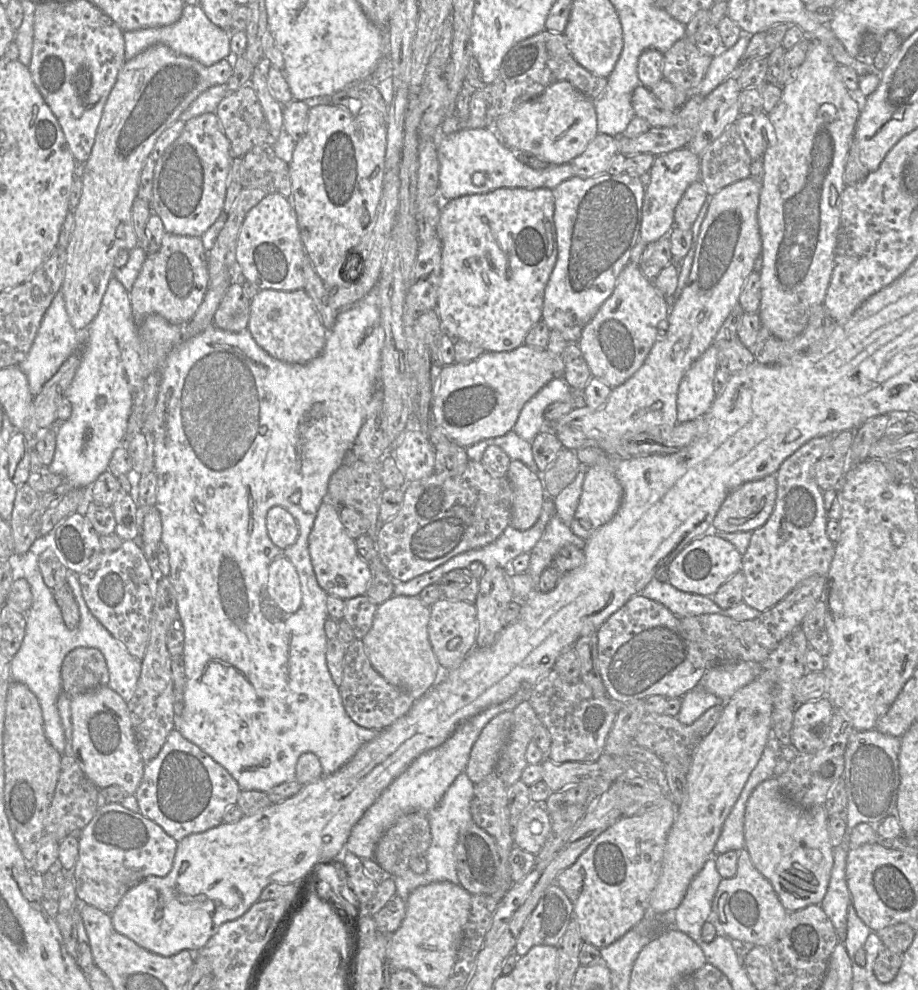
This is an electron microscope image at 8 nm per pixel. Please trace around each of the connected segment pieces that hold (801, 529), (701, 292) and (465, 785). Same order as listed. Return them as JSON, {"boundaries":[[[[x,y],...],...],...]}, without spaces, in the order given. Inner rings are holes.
{"boundaries":[[[[825,435],[809,440],[789,456],[776,473],[777,498],[774,510],[768,521],[753,531],[742,560],[742,571],[745,575],[743,602],[760,612],[765,612],[778,604],[802,581],[814,575],[828,574],[835,554],[835,544],[826,532],[829,518],[825,509],[824,491],[815,480],[815,464],[829,449],[833,436]]],[[[747,177],[745,179],[739,180],[735,183],[732,183],[724,187],[722,190],[720,190],[719,192],[717,192],[715,195],[712,196],[707,214],[700,227],[692,268],[689,277],[687,279],[687,282],[684,288],[682,289],[681,293],[679,294],[679,296],[672,302],[665,330],[662,331],[659,338],[654,343],[651,351],[649,352],[642,366],[625,383],[623,383],[618,387],[612,388],[609,398],[601,408],[592,409],[588,406],[576,407],[572,409],[568,414],[557,419],[554,423],[549,423],[547,427],[552,429],[556,426],[569,426],[572,428],[577,428],[582,432],[584,432],[585,434],[589,433],[592,430],[598,430],[599,432],[604,433],[609,437],[623,437],[623,435],[625,434],[639,434],[639,433],[648,433],[650,435],[663,435],[665,433],[670,433],[673,430],[676,423],[678,423],[677,396],[678,396],[678,389],[684,375],[692,366],[692,364],[708,349],[709,346],[712,345],[719,328],[721,327],[725,319],[728,317],[730,312],[734,309],[735,305],[739,303],[739,296],[746,283],[746,280],[748,279],[750,274],[754,271],[755,261],[761,255],[762,240],[757,216],[761,189],[762,189],[761,180],[756,180],[752,177]]],[[[462,772],[450,785],[439,804],[429,813],[431,844],[425,854],[427,871],[424,874],[416,874],[411,869],[407,869],[398,876],[391,876],[395,882],[396,896],[401,897],[406,902],[410,894],[420,886],[444,881],[460,885],[455,867],[455,846],[467,826],[475,823],[471,813],[473,795],[474,784],[466,772]]]]}

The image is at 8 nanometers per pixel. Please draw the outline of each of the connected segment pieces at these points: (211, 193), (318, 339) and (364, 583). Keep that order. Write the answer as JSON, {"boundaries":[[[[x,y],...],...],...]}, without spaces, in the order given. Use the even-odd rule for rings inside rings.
{"boundaries":[[[[215,112],[205,113],[185,122],[181,135],[156,161],[151,209],[158,215],[168,234],[201,237],[218,219],[225,202],[228,173],[233,162],[230,142]]],[[[304,289],[295,291],[259,290],[258,294],[250,300],[250,317],[247,329],[256,343],[269,355],[292,364],[306,364],[321,355],[326,345],[328,333],[312,299]]],[[[328,493],[321,503],[308,539],[309,553],[311,562],[320,587],[328,594],[337,596],[343,600],[365,595],[371,579],[371,570],[369,564],[359,555],[355,539],[346,532],[339,518],[339,507],[334,504]]]]}

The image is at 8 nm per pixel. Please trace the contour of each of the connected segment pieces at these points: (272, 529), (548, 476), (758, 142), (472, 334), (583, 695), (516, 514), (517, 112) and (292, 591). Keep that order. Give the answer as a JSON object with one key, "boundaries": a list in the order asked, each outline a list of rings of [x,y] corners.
{"boundaries":[[[[274,506],[268,510],[266,525],[271,541],[280,548],[291,546],[299,534],[295,518],[281,506]]],[[[563,448],[545,472],[546,489],[556,497],[577,476],[580,461],[575,451]]],[[[761,110],[750,115],[740,115],[736,121],[738,133],[753,161],[762,159],[768,145],[768,114]]],[[[498,188],[488,193],[470,194],[442,203],[436,236],[442,243],[442,273],[436,312],[443,330],[454,339],[467,341],[486,352],[507,352],[524,344],[529,330],[543,320],[544,292],[557,260],[557,238],[554,224],[554,197],[548,188]]],[[[553,669],[529,689],[528,700],[551,736],[547,758],[556,764],[595,762],[604,753],[607,736],[613,726],[618,705],[608,696],[597,698],[582,680],[569,683]]],[[[511,460],[506,474],[512,488],[510,525],[518,530],[531,528],[538,520],[544,496],[539,477],[519,460]]],[[[568,81],[553,83],[536,98],[497,117],[492,129],[511,150],[531,152],[551,164],[571,163],[598,134],[594,100]]],[[[278,558],[271,563],[267,588],[284,612],[293,613],[299,609],[302,601],[299,575],[288,559]]]]}

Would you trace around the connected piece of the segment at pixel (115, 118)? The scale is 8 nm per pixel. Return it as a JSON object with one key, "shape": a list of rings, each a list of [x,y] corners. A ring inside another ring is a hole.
{"shape":[[[164,44],[153,45],[125,61],[104,106],[91,155],[85,162],[82,195],[74,211],[74,229],[66,248],[66,269],[61,292],[74,329],[87,327],[98,314],[109,281],[113,278],[116,269],[114,262],[119,251],[131,251],[139,245],[132,222],[132,205],[137,197],[142,168],[158,137],[180,119],[180,115],[200,94],[213,86],[225,84],[233,71],[226,58],[211,66],[204,66],[193,58],[175,53]]]}

